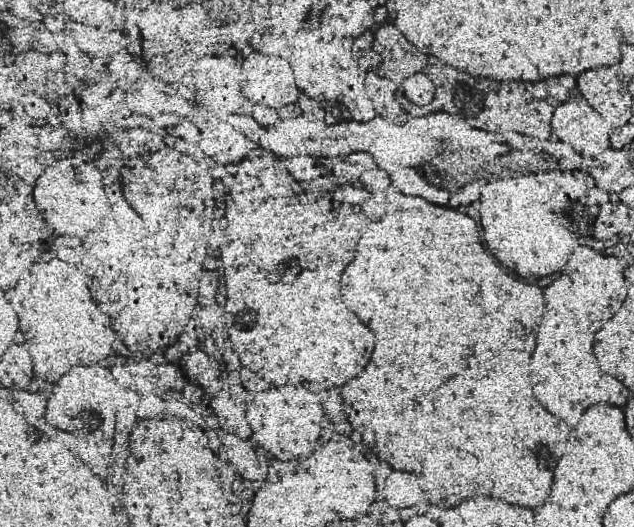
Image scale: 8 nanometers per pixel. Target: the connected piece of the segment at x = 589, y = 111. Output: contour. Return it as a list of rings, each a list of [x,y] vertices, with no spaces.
[[[565,101],[553,115],[553,133],[583,157],[599,157],[609,147],[611,127],[585,101]]]

